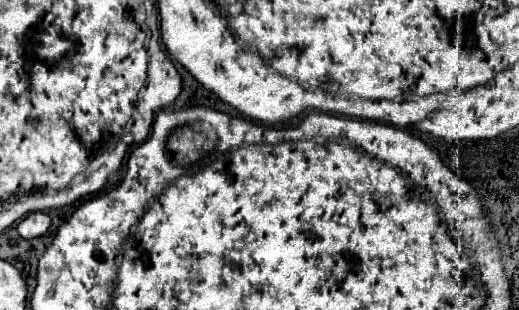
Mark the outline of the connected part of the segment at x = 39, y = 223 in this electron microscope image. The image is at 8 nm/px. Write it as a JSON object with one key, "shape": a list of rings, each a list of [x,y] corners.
{"shape":[[[36,211],[36,213],[26,215],[26,217],[18,223],[16,229],[18,229],[20,237],[24,237],[24,239],[34,239],[34,237],[44,235],[44,233],[48,231],[48,227],[50,227],[50,217],[48,217],[46,213],[42,213],[42,211]]]}

